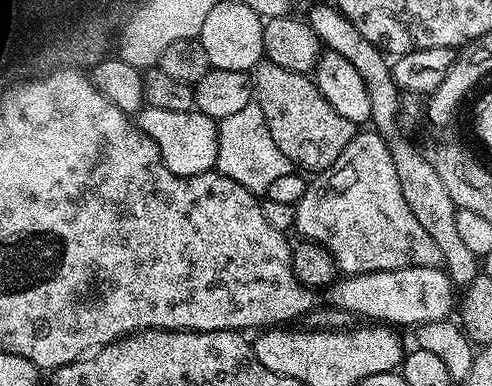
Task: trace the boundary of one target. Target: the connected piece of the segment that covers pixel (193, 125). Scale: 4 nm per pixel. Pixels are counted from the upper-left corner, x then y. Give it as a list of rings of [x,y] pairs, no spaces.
[[[143,106],[137,112],[136,126],[156,143],[164,165],[177,175],[199,175],[215,170],[218,162],[218,123],[197,109],[172,113],[169,109]]]

